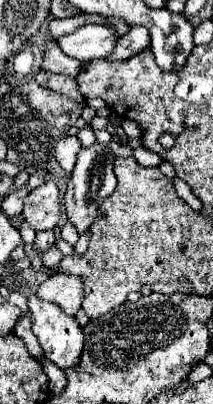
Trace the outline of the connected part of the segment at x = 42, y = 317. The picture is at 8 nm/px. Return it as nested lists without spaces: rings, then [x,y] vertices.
[[[20,285],[20,287],[22,287],[24,293],[28,293],[28,307],[30,307],[32,319],[34,319],[32,331],[40,341],[44,357],[50,359],[54,365],[58,365],[62,371],[78,365],[80,353],[82,353],[82,347],[84,347],[84,333],[82,333],[82,327],[78,325],[78,321],[74,317],[68,317],[66,313],[62,313],[62,309],[58,305],[52,305],[48,301],[38,299],[36,293],[30,291],[26,285]]]

